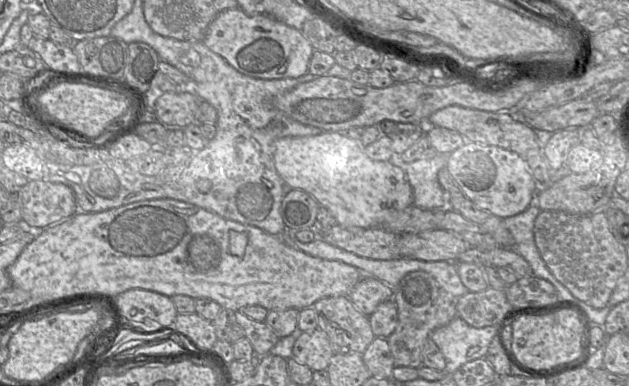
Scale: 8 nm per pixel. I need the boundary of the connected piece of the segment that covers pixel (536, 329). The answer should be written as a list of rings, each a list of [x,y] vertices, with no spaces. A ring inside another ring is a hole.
[[[563,309],[545,316],[522,316],[513,323],[512,351],[517,360],[531,369],[570,363],[580,356],[582,325],[577,313]]]

